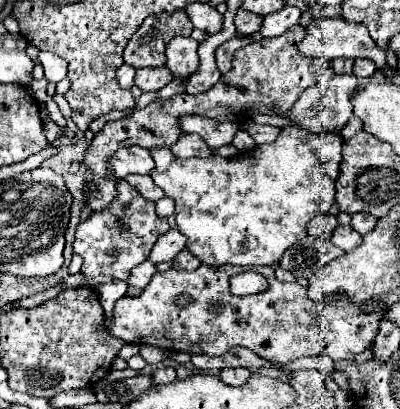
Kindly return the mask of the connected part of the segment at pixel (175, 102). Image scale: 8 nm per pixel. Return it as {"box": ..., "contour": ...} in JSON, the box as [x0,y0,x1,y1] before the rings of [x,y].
{"box":[81,24,335,212],"contour":[[[297,24],[291,26],[283,36],[277,38],[259,38],[253,44],[237,50],[233,68],[221,80],[207,92],[203,94],[181,94],[173,96],[165,102],[151,102],[147,108],[133,112],[125,118],[119,118],[115,122],[107,122],[103,130],[95,134],[91,140],[89,148],[85,150],[85,158],[81,164],[85,164],[91,170],[91,184],[97,186],[95,192],[85,190],[85,208],[89,212],[101,212],[107,210],[109,204],[117,196],[117,178],[113,174],[111,164],[111,154],[117,152],[119,148],[125,146],[145,146],[145,148],[169,148],[181,138],[181,128],[179,128],[179,116],[207,116],[217,122],[235,122],[243,124],[251,120],[257,114],[271,114],[271,116],[287,116],[287,112],[293,108],[295,100],[301,96],[303,90],[315,86],[317,82],[331,80],[335,76],[331,62],[325,60],[311,60],[299,52],[299,42],[305,38],[305,26]]]}

